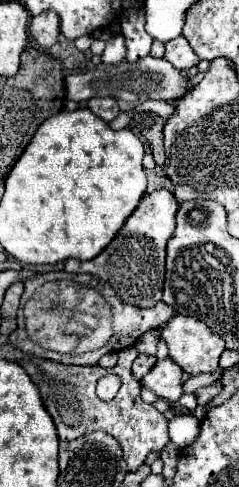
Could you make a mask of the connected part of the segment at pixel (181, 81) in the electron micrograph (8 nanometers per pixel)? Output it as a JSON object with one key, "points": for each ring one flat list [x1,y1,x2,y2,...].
{"points":[[148,55,140,61,134,61,134,63,124,61,114,67,104,67,104,69,86,71,86,73,72,73,66,77,68,99,78,101,78,103,90,101,92,97,114,97,114,99,122,99,122,101,158,99,158,101,174,103,180,97,184,97,184,93,188,93,188,89,192,89,192,81,186,75,186,71,180,71,180,69,172,67,166,59,158,59,152,55]]}

